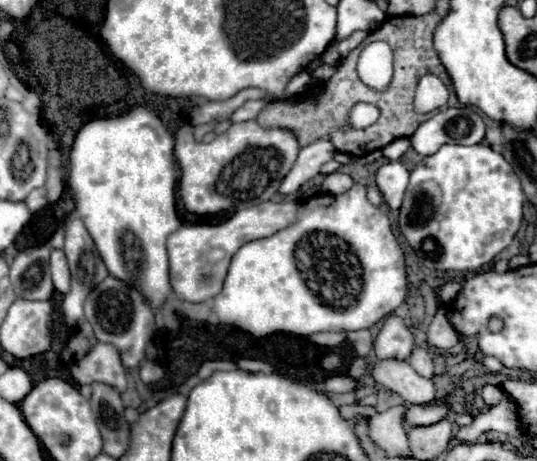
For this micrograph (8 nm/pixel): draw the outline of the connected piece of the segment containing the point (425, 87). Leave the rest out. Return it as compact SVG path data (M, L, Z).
M426 75L418 81L418 89L414 95L414 109L418 113L436 111L436 109L444 107L446 101L448 101L448 89L438 77Z

